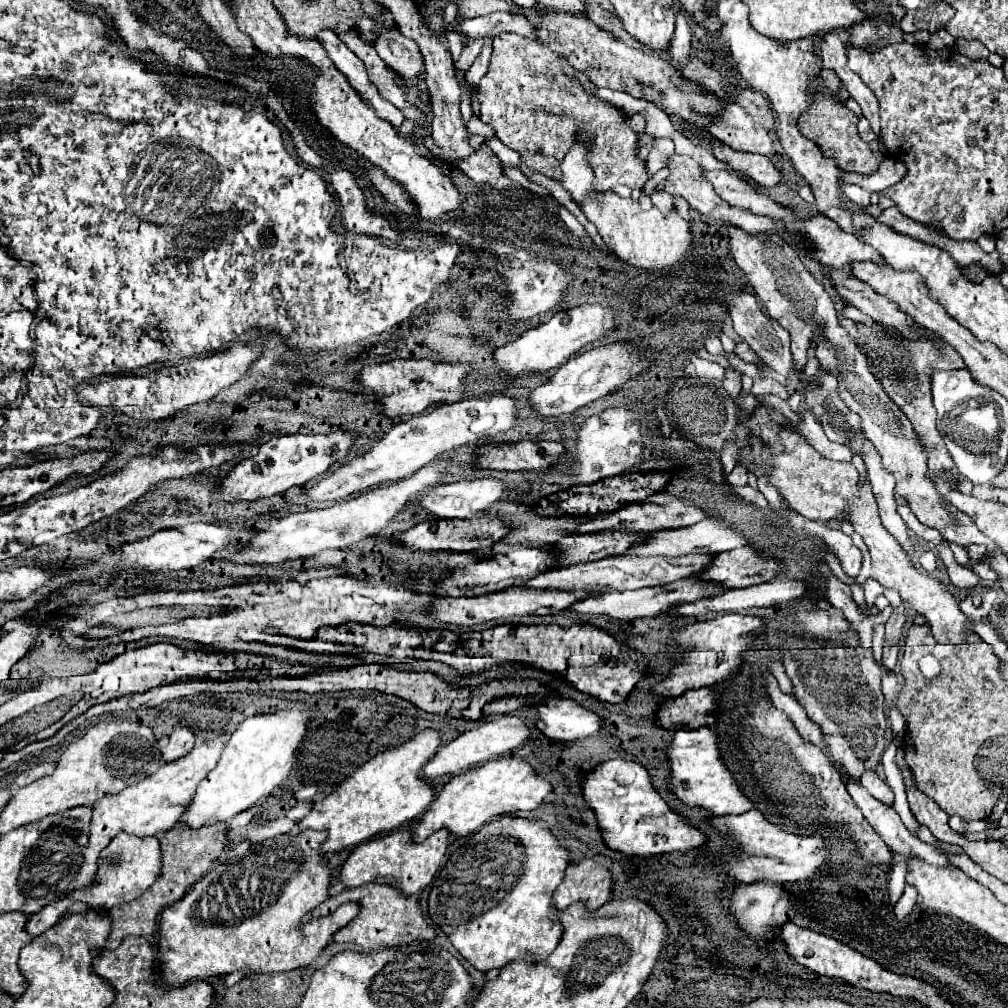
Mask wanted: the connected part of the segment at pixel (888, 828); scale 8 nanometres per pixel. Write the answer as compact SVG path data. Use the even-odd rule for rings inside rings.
M848 782L848 794L852 796L854 804L862 810L866 822L876 830L876 834L888 844L888 848L900 856L916 856L928 864L936 864L936 866L950 866L948 858L938 852L934 846L920 842L918 838L914 838L904 822L900 820L900 816L894 812L894 808L884 806L882 802L874 800L866 788L862 788L860 784L850 784Z

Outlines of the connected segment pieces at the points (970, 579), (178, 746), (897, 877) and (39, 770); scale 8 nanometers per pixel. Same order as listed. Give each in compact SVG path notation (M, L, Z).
M938 544L936 550L938 550L938 558L944 562L944 566L946 566L946 570L948 570L948 576L950 576L950 584L952 584L952 586L956 586L958 590L964 590L964 588L974 588L974 586L978 586L978 584L982 582L982 578L980 578L974 570L964 568L964 566L960 566L960 564L954 560L950 548Z
M178 728L170 734L168 744L160 748L164 762L174 762L186 756L194 748L194 732L190 728Z
M901 860L899 863L892 867L892 870L889 874L889 900L888 903L890 906L894 906L900 899L904 887L905 887L905 878L907 874L906 860Z
M37 763L31 768L22 772L14 781L14 784L22 788L28 784L44 777L51 775L55 770L54 764L51 763Z

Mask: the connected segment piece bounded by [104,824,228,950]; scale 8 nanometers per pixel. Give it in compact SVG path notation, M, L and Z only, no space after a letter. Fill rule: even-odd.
M212 824L212 826L204 826L198 830L192 828L172 828L164 834L164 840L160 840L160 850L162 850L162 870L160 876L156 878L156 884L152 884L152 888L148 888L148 892L144 892L140 898L128 902L128 904L118 904L116 908L108 910L108 916L112 920L112 930L110 936L106 940L106 950L114 950L124 936L134 934L134 936L150 936L154 932L156 920L160 916L160 912L180 900L186 890L198 882L210 868L212 864L218 860L218 856L224 852L226 846L226 834L224 834L224 824Z

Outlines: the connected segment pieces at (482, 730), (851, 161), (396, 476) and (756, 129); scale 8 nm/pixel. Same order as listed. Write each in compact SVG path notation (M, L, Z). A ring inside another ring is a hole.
M496 716L492 720L482 722L478 728L460 734L456 740L452 740L444 748L440 748L428 760L428 764L422 768L422 772L428 780L442 778L442 776L448 776L448 774L456 776L460 772L466 772L468 768L476 768L480 764L486 764L492 758L504 756L504 754L520 748L520 744L526 744L528 738L530 738L530 728L528 728L526 720L522 720L518 716Z
M816 92L812 96L812 104L808 106L808 110L798 120L800 132L804 136L808 136L808 140L812 140L816 146L820 146L820 150L822 150L822 154L826 158L836 160L840 170L870 176L870 174L874 174L878 170L878 160L868 150L868 144L862 142L862 138L858 136L856 126L858 126L858 116L852 110L848 110L846 106L838 104L838 100L832 98L826 92Z
M490 396L490 398L468 398L452 404L440 404L422 414L396 420L392 430L384 434L380 442L376 442L362 456L348 460L338 466L332 474L322 478L318 484L306 490L308 500L312 502L334 502L344 500L348 496L366 492L370 486L380 486L384 482L396 482L408 478L428 462L432 462L438 454L466 446L478 444L482 438L498 432L506 432L514 428L520 420L514 418L514 400L510 396Z
M728 104L720 116L720 122L714 120L708 126L708 132L722 142L728 142L730 148L742 152L758 152L764 156L774 154L774 142L762 126L756 126L750 114L740 104Z

